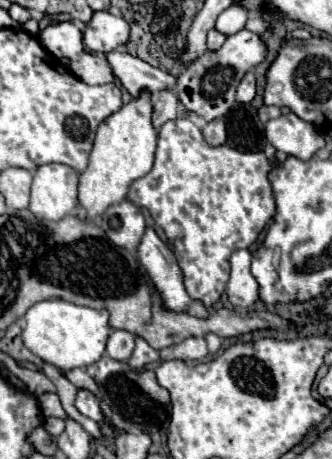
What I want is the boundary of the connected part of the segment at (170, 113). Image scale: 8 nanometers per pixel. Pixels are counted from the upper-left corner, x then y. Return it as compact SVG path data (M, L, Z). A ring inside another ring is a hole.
M156 92L154 100L154 110L152 110L152 126L158 130L164 122L174 120L178 116L178 98L170 92Z

